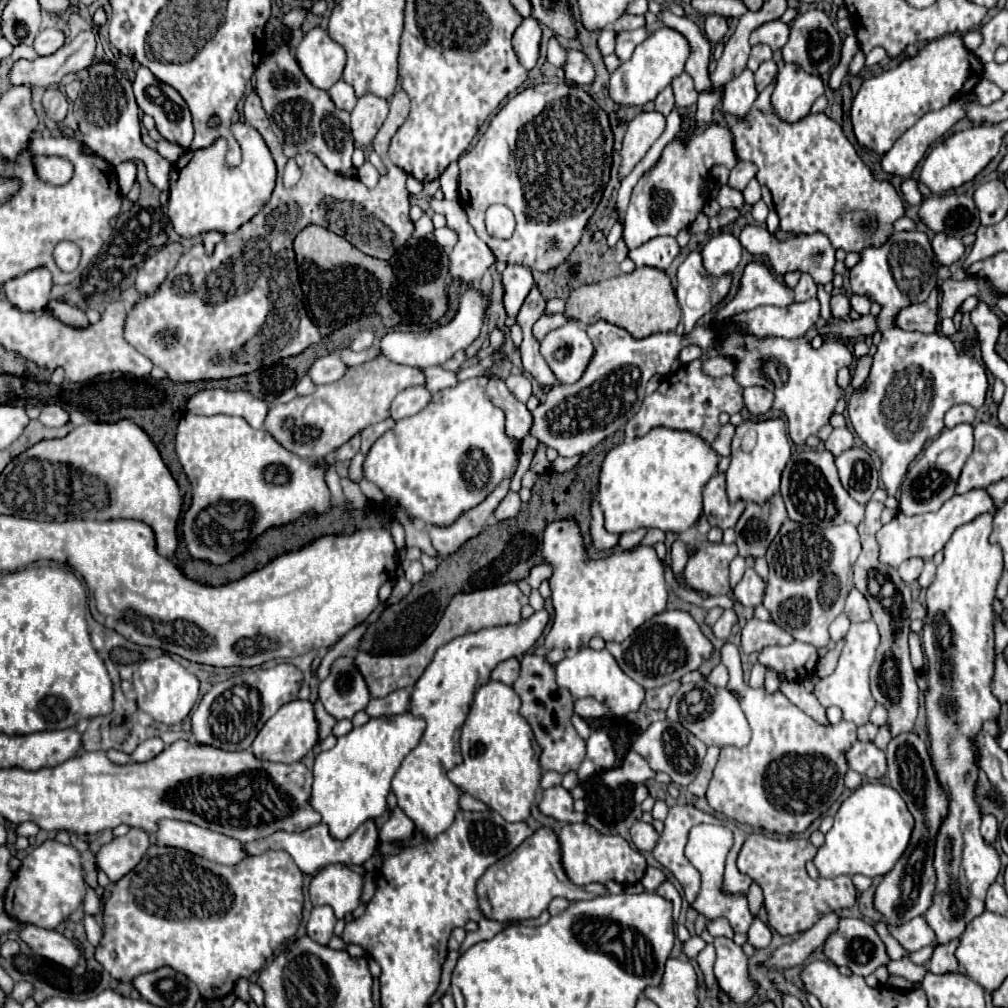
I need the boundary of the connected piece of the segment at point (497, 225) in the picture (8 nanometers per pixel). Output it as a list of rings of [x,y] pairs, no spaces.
[[[492,205],[486,211],[486,229],[496,239],[510,239],[514,233],[516,221],[514,213],[506,205]]]

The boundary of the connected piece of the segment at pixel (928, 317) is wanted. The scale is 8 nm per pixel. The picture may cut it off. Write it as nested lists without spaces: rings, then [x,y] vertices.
[[[938,291],[930,293],[930,297],[922,305],[910,305],[898,315],[898,327],[906,331],[934,333],[938,327]]]

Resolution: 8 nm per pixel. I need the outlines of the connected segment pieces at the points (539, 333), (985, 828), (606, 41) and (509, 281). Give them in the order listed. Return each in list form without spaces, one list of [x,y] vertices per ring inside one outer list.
[[[542,313],[542,317],[532,327],[532,333],[534,333],[536,341],[542,341],[546,337],[546,333],[550,333],[552,329],[558,329],[566,323],[568,323],[568,317],[564,313]]]
[[[984,815],[982,819],[982,835],[988,843],[994,843],[996,835],[998,835],[998,821],[994,815]]]
[[[604,27],[604,29],[602,29],[602,35],[600,35],[600,39],[598,39],[598,45],[600,45],[602,55],[614,53],[614,47],[616,47],[616,33],[614,33],[612,27]]]
[[[508,265],[502,279],[504,279],[504,289],[506,289],[504,307],[506,307],[508,317],[512,317],[520,311],[524,299],[528,297],[530,289],[534,285],[532,271],[522,265]]]

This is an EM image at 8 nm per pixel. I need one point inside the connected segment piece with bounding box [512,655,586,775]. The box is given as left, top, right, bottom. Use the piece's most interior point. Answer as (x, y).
(547, 708)

